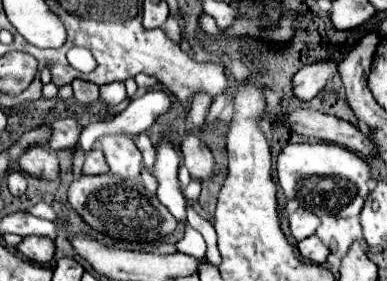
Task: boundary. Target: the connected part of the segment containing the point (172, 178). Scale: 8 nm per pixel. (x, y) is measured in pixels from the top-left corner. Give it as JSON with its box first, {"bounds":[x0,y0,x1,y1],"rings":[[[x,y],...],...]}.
{"bounds":[152,137,186,221],"rings":[[[162,137],[162,143],[158,145],[156,163],[152,167],[152,173],[158,179],[156,193],[158,193],[160,203],[164,203],[178,221],[184,221],[186,219],[186,201],[184,201],[184,195],[180,191],[180,181],[178,181],[180,161],[182,161],[182,155],[176,149],[176,145],[168,137]]]}

